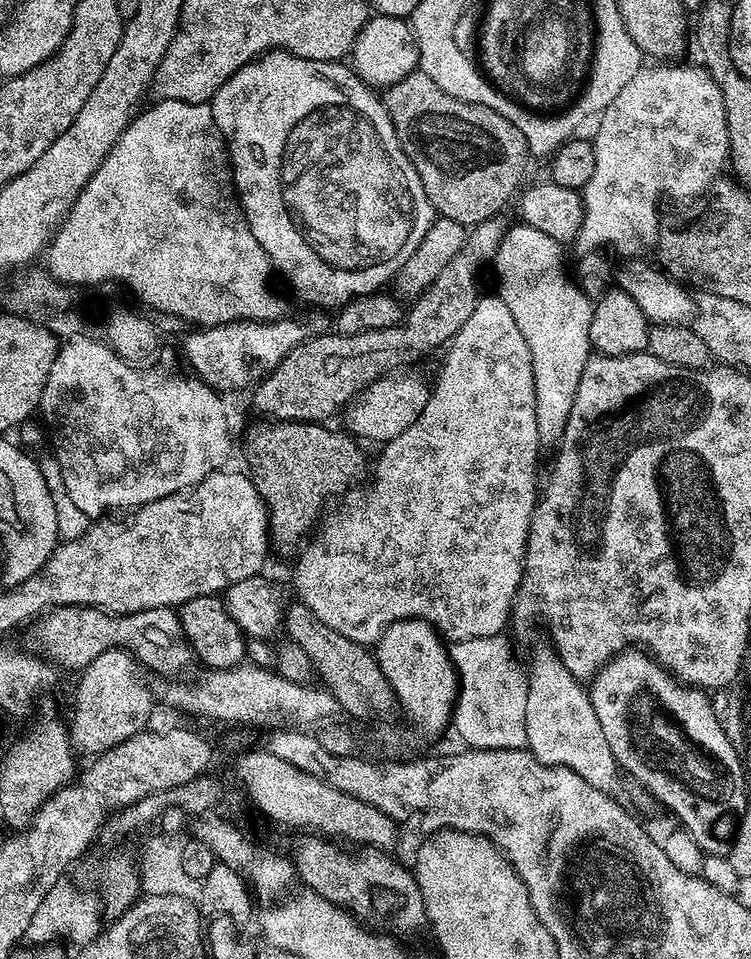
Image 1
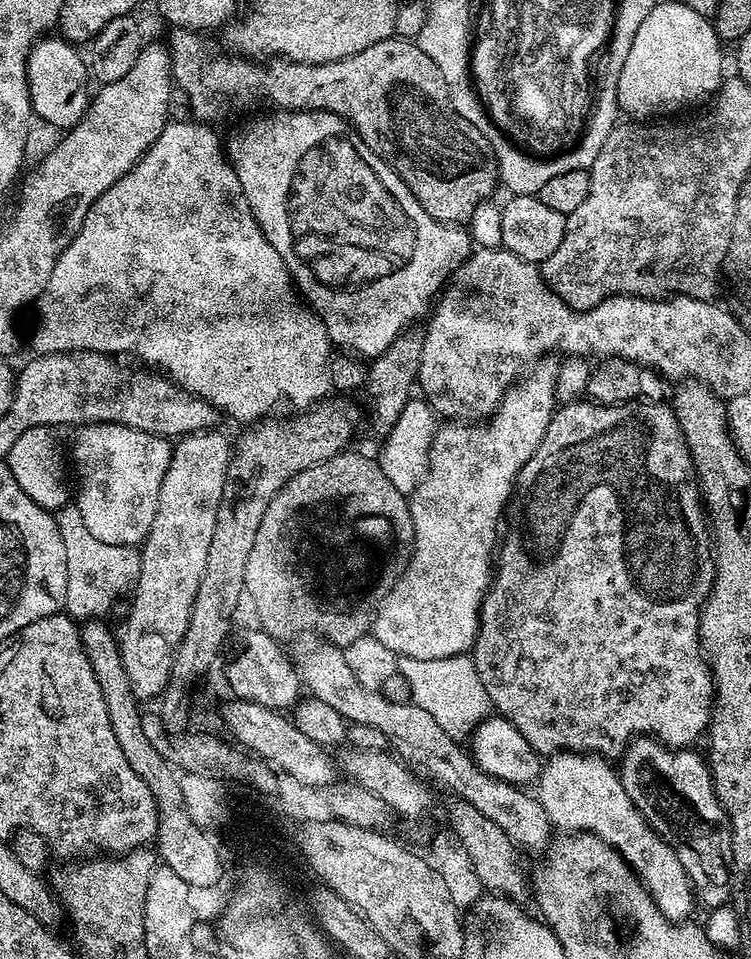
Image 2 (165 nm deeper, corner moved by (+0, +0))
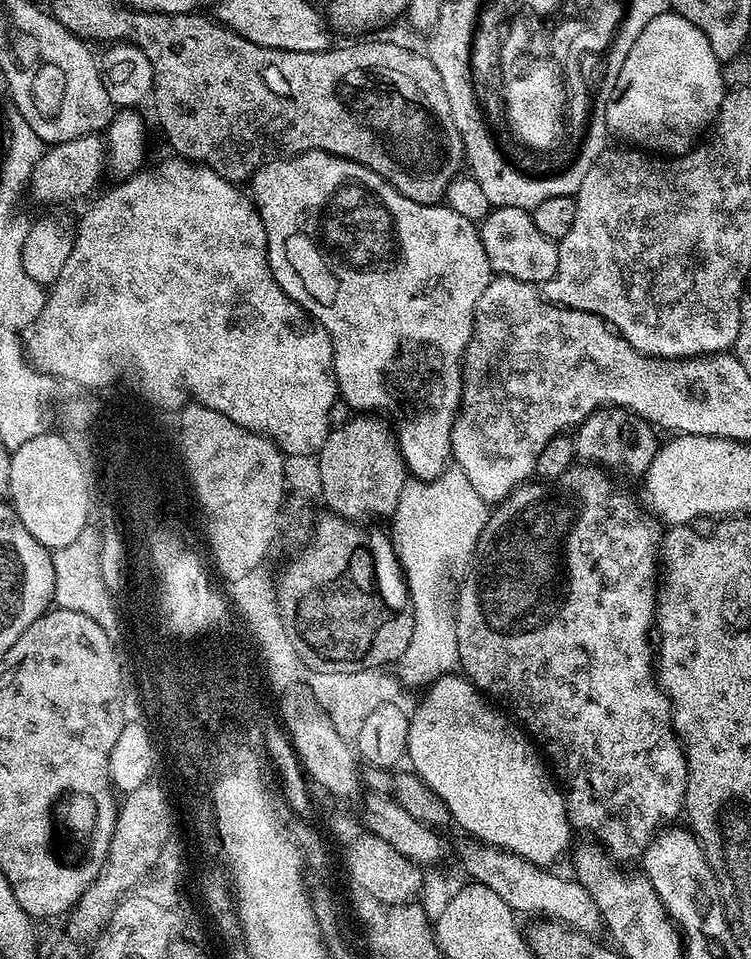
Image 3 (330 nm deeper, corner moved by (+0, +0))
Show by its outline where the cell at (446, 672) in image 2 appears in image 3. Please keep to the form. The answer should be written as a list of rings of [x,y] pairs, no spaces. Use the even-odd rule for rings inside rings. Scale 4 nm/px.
[[[455,466],[445,468],[437,480],[404,485],[396,511],[390,517],[390,539],[412,601],[414,630],[410,646],[406,646],[394,668],[408,688],[423,689],[439,676],[457,671],[460,659],[450,592],[448,596],[448,571],[452,560],[460,560],[464,555],[465,559],[475,549],[489,515],[489,504],[478,498],[478,490],[470,486],[470,478]]]

